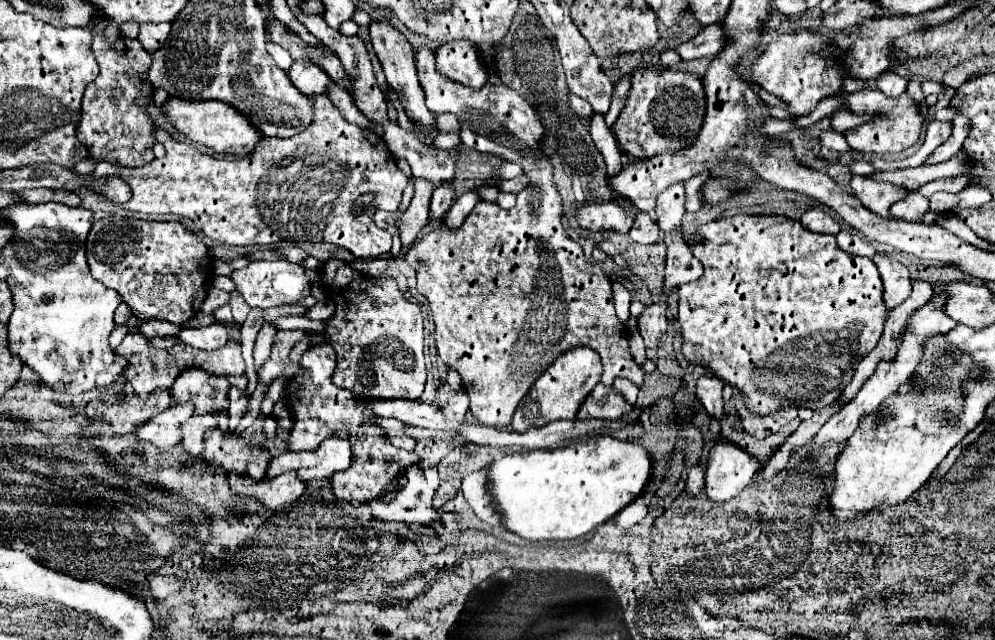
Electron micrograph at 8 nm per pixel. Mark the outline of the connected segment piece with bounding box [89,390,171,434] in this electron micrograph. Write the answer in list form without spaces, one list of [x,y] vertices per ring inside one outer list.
[[[169,390],[151,392],[145,400],[141,400],[137,394],[127,396],[115,392],[109,396],[109,400],[103,400],[101,406],[89,414],[89,420],[105,420],[113,424],[113,430],[117,434],[129,434],[133,428],[141,426],[149,418],[167,410],[169,406]]]

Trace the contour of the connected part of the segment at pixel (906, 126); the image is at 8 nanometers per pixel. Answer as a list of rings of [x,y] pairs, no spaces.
[[[865,88],[865,90],[859,90],[859,92],[853,92],[853,94],[841,94],[837,96],[837,100],[823,100],[821,104],[817,104],[817,108],[813,110],[805,118],[796,118],[794,121],[790,120],[769,120],[767,126],[765,126],[765,134],[785,134],[793,128],[805,128],[813,125],[819,120],[823,120],[825,116],[831,116],[833,112],[839,112],[839,110],[849,110],[851,114],[875,114],[873,120],[857,126],[857,128],[851,128],[845,132],[845,138],[847,138],[847,144],[853,148],[853,150],[859,150],[863,154],[889,154],[889,152],[901,152],[905,148],[909,148],[911,144],[917,142],[919,138],[919,132],[923,128],[923,116],[919,112],[919,106],[915,104],[915,100],[909,96],[909,94],[901,94],[897,98],[889,98],[885,96],[881,90],[875,90],[875,88]]]

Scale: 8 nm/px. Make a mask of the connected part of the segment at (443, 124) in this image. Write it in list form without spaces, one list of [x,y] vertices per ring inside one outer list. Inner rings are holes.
[[[451,112],[439,116],[439,132],[447,132],[447,130],[459,130],[459,120]]]

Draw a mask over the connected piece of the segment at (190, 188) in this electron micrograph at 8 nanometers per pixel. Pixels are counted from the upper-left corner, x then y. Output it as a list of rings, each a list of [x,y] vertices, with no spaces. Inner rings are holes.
[[[317,98],[315,102],[315,118],[313,118],[313,124],[307,126],[303,132],[299,132],[297,136],[293,138],[287,138],[287,140],[281,140],[281,138],[265,138],[253,154],[249,156],[243,156],[243,158],[213,158],[209,154],[201,154],[199,150],[195,150],[193,146],[187,146],[175,138],[171,138],[171,134],[167,134],[167,130],[163,128],[157,128],[155,130],[155,138],[157,142],[161,142],[167,150],[167,154],[163,158],[155,158],[151,164],[145,164],[141,168],[119,168],[119,166],[113,166],[109,162],[99,162],[97,168],[95,168],[95,176],[123,176],[127,180],[127,184],[131,186],[133,190],[133,196],[127,204],[123,204],[123,208],[127,210],[133,210],[133,212],[147,212],[147,214],[181,214],[181,216],[189,216],[195,226],[199,230],[203,230],[203,234],[207,238],[211,238],[213,242],[217,244],[229,244],[229,246],[251,246],[251,244],[275,244],[275,242],[329,242],[329,244],[335,244],[335,246],[341,246],[341,248],[347,248],[355,258],[379,258],[379,256],[385,256],[389,250],[391,250],[391,234],[377,228],[375,222],[367,216],[367,214],[361,214],[361,216],[351,216],[351,206],[353,202],[357,200],[359,194],[363,192],[375,192],[377,198],[373,200],[371,206],[375,208],[385,208],[385,210],[397,210],[399,204],[401,204],[401,194],[407,186],[407,176],[397,168],[395,164],[395,158],[391,156],[391,152],[387,149],[383,139],[379,137],[375,132],[368,128],[359,128],[359,126],[353,126],[349,124],[341,112],[337,112],[337,108],[333,108],[333,102],[327,100],[327,98]]]

